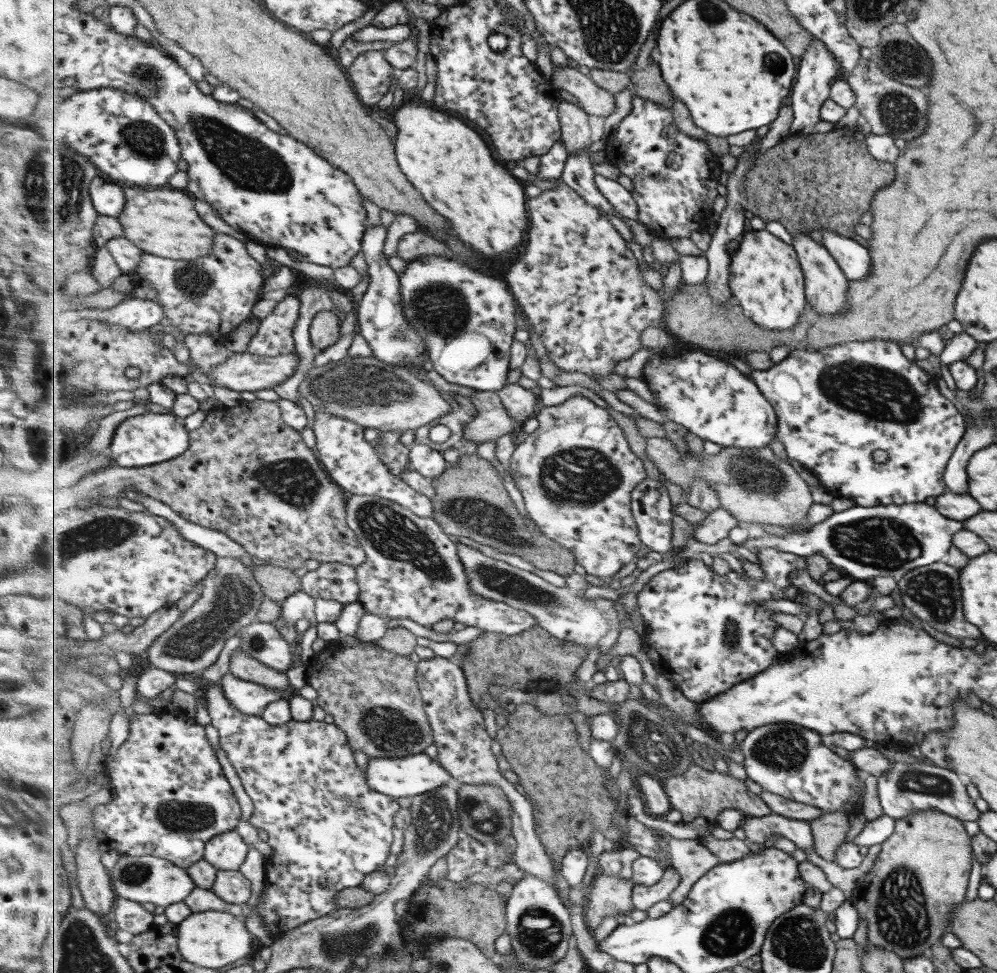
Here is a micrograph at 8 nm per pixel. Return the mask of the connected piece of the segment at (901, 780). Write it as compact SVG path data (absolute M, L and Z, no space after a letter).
M920 758L913 763L902 763L889 760L891 768L877 777L877 799L883 815L893 820L901 820L909 814L925 810L943 812L963 820L977 820L981 812L974 806L974 802L967 796L965 785L961 783L955 772L935 766Z

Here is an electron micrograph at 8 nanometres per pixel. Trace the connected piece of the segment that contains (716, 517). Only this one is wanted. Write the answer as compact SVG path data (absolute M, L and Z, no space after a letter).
M719 507L703 523L696 526L693 538L702 544L715 544L728 538L729 532L739 526L741 523L735 515L729 513L725 507Z

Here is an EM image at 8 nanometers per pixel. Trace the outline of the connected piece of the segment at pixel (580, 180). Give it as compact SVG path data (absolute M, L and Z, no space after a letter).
M585 150L585 152L579 152L579 154L571 154L563 171L563 177L560 180L573 188L593 206L617 217L617 211L615 211L613 204L607 200L607 197L596 186L596 174L593 172L589 153L588 150Z

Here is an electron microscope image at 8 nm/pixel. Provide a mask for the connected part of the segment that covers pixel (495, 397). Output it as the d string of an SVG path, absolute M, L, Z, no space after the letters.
M481 391L471 396L471 402L477 409L477 416L466 426L465 439L482 444L487 440L496 440L499 436L508 435L517 427L517 421L507 411L498 391Z

